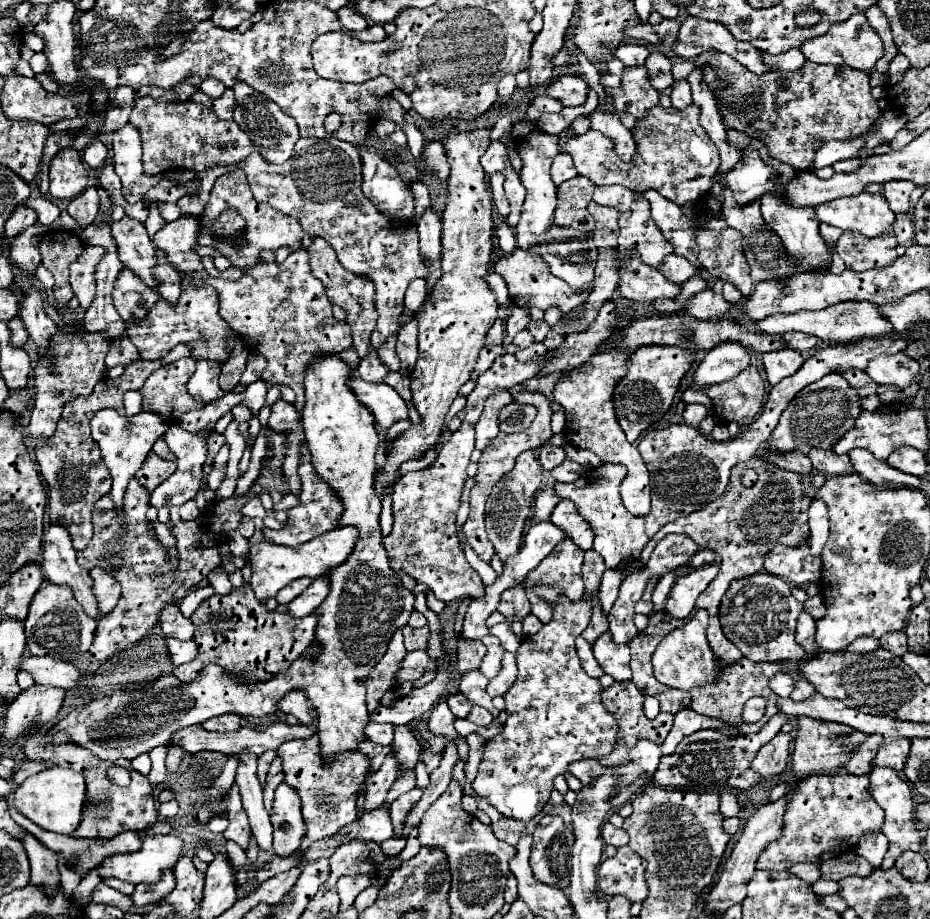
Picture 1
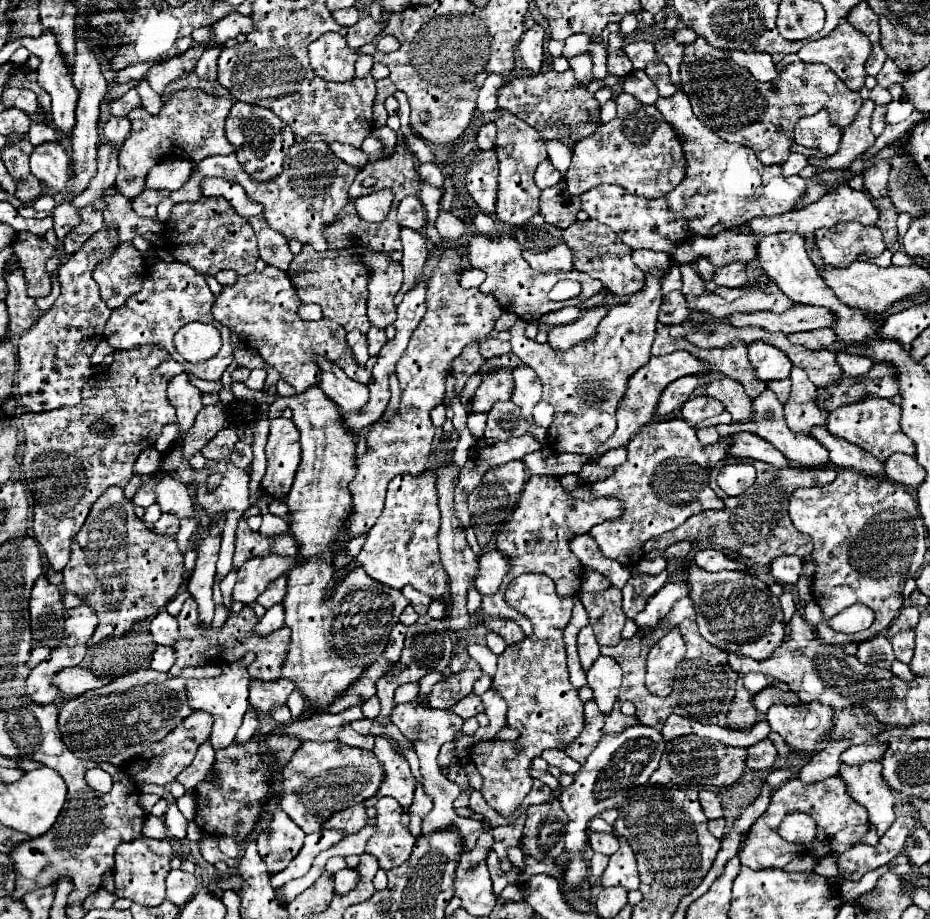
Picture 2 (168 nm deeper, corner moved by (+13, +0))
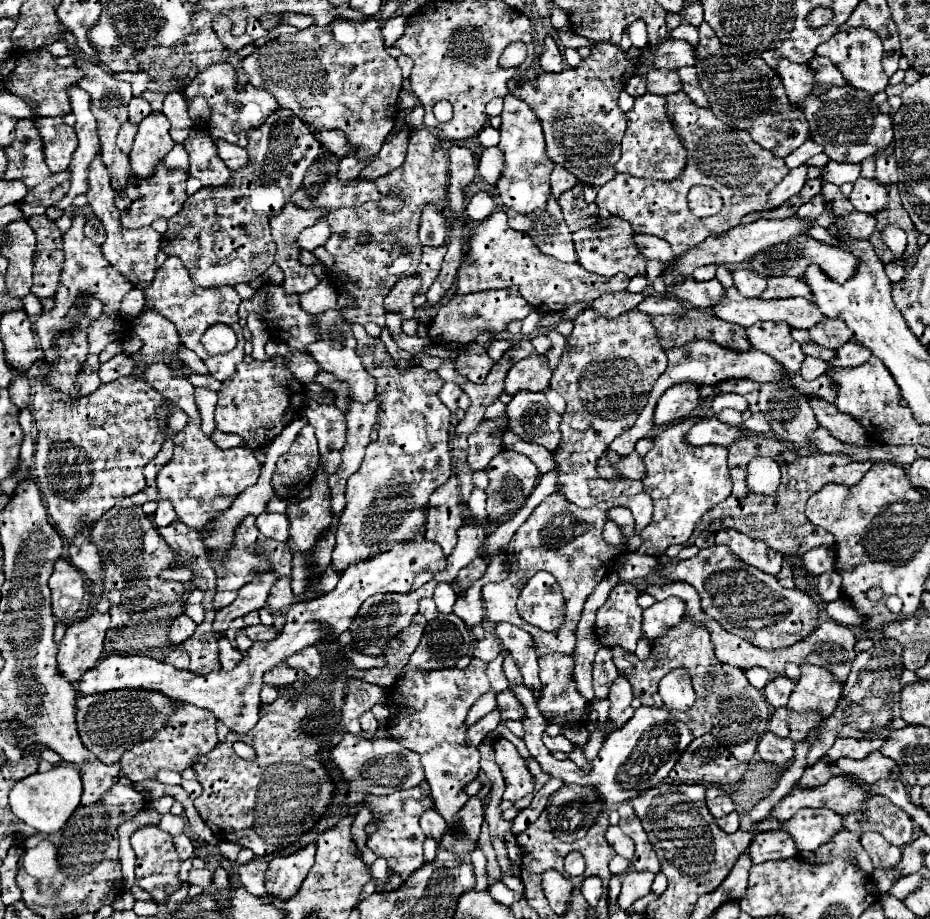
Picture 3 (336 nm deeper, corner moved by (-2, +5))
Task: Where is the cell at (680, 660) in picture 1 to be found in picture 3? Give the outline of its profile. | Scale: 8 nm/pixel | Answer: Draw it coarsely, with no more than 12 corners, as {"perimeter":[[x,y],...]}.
{"perimeter":[[686,668],[670,670],[658,694],[672,710],[694,704]]}

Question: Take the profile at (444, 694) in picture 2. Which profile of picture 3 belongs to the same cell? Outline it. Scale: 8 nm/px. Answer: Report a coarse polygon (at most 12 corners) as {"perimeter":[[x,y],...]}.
{"perimeter":[[488,662],[408,672],[388,736],[418,752],[448,826],[480,772],[464,716]]}

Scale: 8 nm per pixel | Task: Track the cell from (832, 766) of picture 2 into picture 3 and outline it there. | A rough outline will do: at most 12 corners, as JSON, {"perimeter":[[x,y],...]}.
{"perimeter":[[826,758],[806,768],[798,786],[822,786],[832,778],[832,764]]}

